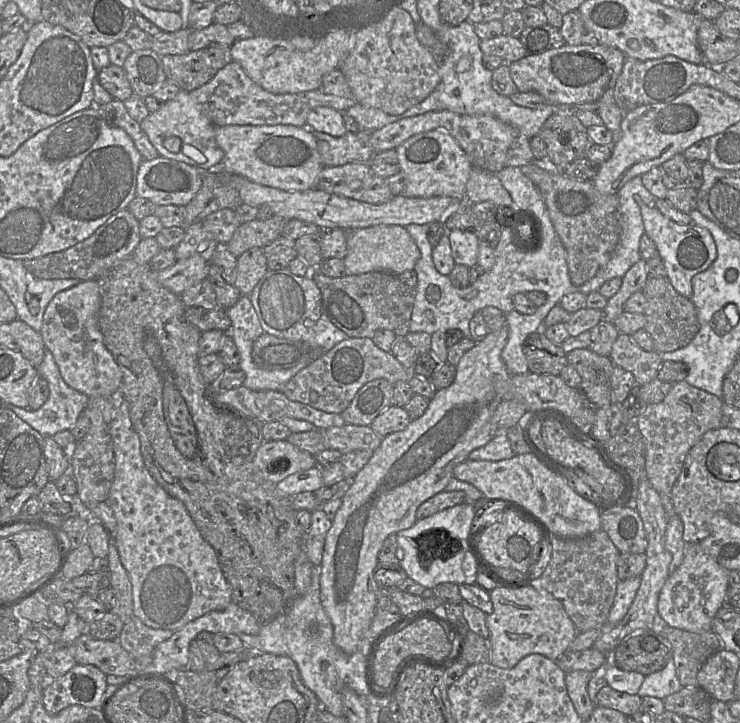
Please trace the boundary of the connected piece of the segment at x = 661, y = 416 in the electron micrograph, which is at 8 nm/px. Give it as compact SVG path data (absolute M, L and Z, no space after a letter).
M680 381L672 385L664 400L657 404L647 405L643 413L636 419L645 443L645 477L659 494L671 493L689 450L707 431L721 427L722 407L722 398L691 386L686 381Z

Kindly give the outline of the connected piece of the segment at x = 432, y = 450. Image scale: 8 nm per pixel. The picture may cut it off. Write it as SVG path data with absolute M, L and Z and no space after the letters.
M506 320L505 326L503 326L498 331L489 332L483 340L476 342L475 346L468 350L462 356L458 365L456 366L456 376L453 383L447 388L436 390L434 392L433 396L430 398L428 408L421 417L415 420L411 420L409 425L404 430L388 434L382 438L381 444L377 449L373 451L371 458L368 460L365 466L352 478L352 480L348 482L348 484L343 489L343 492L341 493L341 506L339 507L334 519L332 520L331 528L327 532L322 561L319 566L320 601L333 626L334 644L343 653L351 655L357 651L363 651L366 643L369 640L369 628L374 617L379 589L379 585L374 578L374 570L378 565L378 554L385 539L388 536L396 534L401 530L410 528L417 521L416 511L418 507L435 494L445 490L445 487L449 483L450 479L453 477L453 468L457 464L468 459L469 454L473 450L483 447L496 435L497 431L493 429L491 418L498 405L505 398L506 386L511 377L511 374L509 373L501 357L501 353L507 343L507 339L508 327Z

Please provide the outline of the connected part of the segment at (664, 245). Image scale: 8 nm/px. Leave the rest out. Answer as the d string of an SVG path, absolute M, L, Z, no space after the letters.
M634 195L634 199L641 209L644 233L655 243L666 268L667 278L679 294L691 298L692 278L705 271L717 257L717 247L711 233L694 223L678 224L672 221L664 216L655 205L645 204L639 195Z

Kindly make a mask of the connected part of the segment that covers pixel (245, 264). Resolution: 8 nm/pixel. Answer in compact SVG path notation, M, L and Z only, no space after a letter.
M251 248L241 254L237 261L234 286L242 296L249 296L269 269L263 248Z

